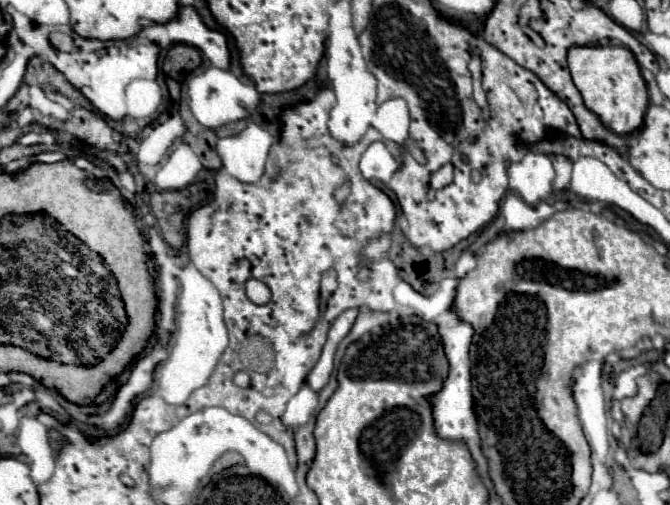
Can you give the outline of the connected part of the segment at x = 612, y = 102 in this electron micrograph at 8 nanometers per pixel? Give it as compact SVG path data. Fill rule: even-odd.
M572 47L568 51L568 69L586 109L590 109L612 133L630 135L642 127L648 107L648 89L640 75L638 61L626 47Z

